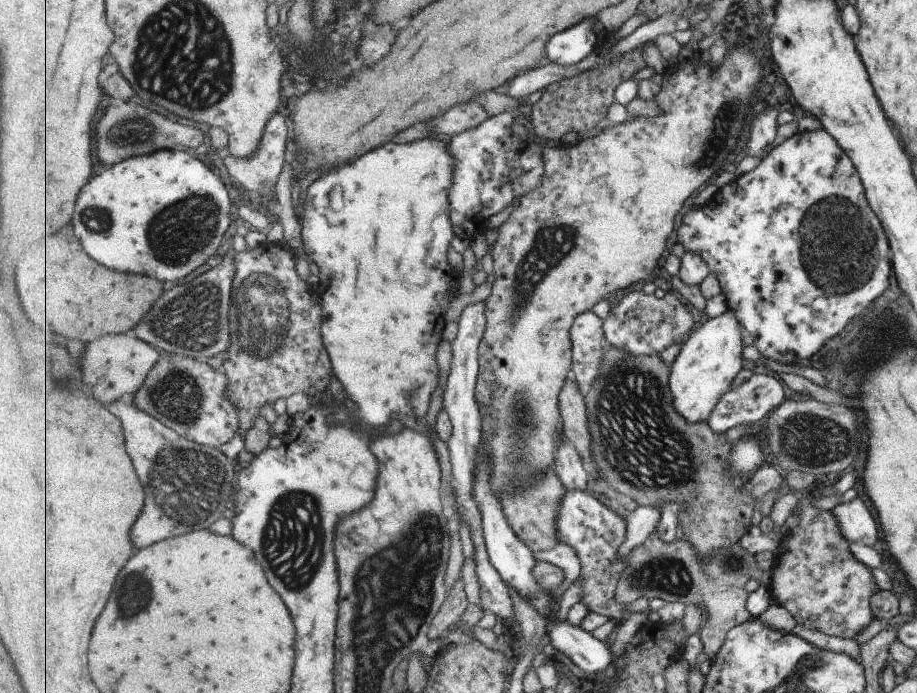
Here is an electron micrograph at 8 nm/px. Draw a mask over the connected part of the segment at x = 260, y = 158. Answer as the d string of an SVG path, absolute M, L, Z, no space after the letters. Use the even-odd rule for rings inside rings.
M276 114L267 123L261 146L259 146L259 150L257 150L251 158L245 158L245 156L239 158L239 156L229 154L223 159L228 174L248 195L251 195L255 200L260 202L262 212L267 210L272 212L273 215L276 214L277 217L280 207L275 194L275 184L277 184L279 174L281 174L281 170L283 170L285 152L287 152L287 140L289 140L287 120L285 120L285 116ZM283 136L285 136L285 140L283 140Z

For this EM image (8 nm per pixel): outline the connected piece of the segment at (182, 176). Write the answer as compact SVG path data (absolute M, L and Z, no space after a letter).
M160 150L139 155L105 167L95 175L78 196L72 225L75 236L87 246L97 262L121 272L139 272L159 280L181 280L203 266L223 244L231 228L231 196L223 180L200 156L183 150Z

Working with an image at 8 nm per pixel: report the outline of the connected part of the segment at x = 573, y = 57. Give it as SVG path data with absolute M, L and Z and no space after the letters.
M597 17L581 20L565 32L555 34L547 44L547 61L569 68L585 60L599 46L597 32L593 31L596 20Z

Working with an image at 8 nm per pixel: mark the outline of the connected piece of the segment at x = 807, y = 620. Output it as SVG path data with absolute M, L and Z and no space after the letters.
M813 493L799 496L794 511L801 519L796 528L786 533L787 540L774 552L775 570L771 568L770 590L778 604L785 606L803 628L819 630L827 636L853 639L859 630L863 630L871 622L873 616L869 598L875 594L877 587L872 583L868 567L851 556L849 543L839 534L831 511L815 508L812 504L815 499Z

